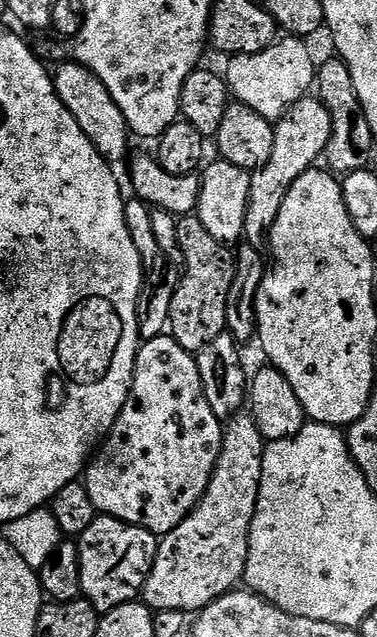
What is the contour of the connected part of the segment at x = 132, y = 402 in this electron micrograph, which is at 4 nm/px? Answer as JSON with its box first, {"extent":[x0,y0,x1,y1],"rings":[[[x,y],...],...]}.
{"extent":[83,336,223,536],"rings":[[[162,336],[144,343],[137,351],[133,386],[130,388],[127,400],[123,404],[121,415],[117,418],[117,423],[113,425],[112,430],[109,431],[104,439],[103,445],[96,451],[95,457],[88,463],[87,469],[83,474],[85,487],[91,496],[91,504],[95,504],[95,508],[102,515],[118,518],[132,526],[142,526],[144,530],[150,530],[158,536],[169,534],[176,526],[183,524],[185,517],[196,508],[199,500],[207,492],[207,484],[215,472],[217,461],[221,455],[222,437],[223,422],[222,419],[215,416],[215,412],[211,412],[211,404],[207,404],[207,396],[203,392],[203,380],[199,376],[196,357],[192,353],[185,351],[172,336]]]}

